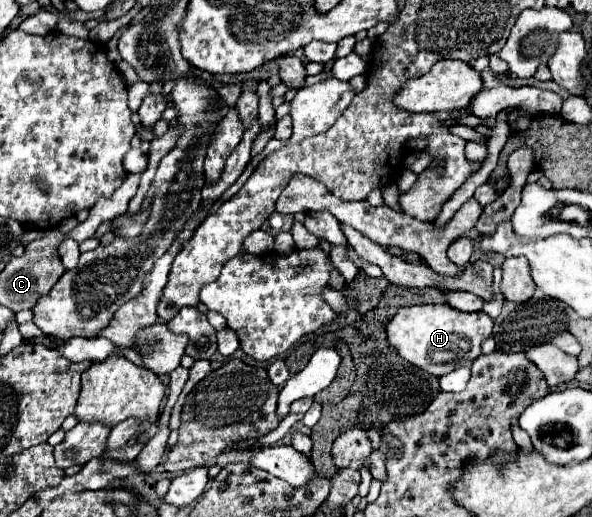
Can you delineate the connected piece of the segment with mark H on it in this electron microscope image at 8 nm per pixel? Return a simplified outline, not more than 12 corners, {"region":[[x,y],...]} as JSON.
{"region":[[449,305],[401,307],[387,341],[441,377],[469,367],[493,321]]}

